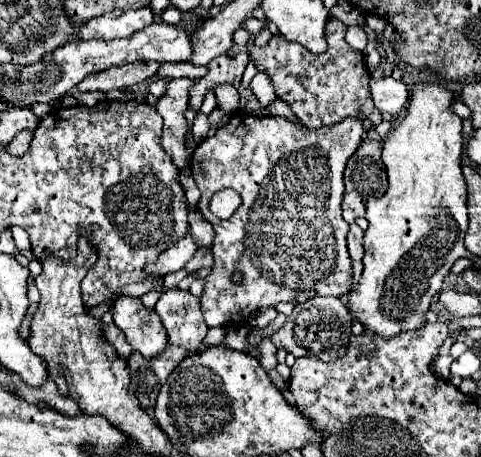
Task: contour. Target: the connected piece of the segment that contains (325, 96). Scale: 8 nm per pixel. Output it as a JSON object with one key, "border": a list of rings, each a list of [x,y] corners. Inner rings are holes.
{"border":[[[330,18],[325,26],[328,46],[326,52],[322,54],[312,54],[304,46],[284,40],[284,36],[280,34],[272,36],[266,46],[256,46],[256,44],[246,46],[248,56],[258,68],[258,72],[268,74],[276,96],[292,108],[292,112],[306,128],[332,126],[348,116],[368,118],[374,126],[382,122],[382,116],[378,108],[372,104],[368,94],[370,74],[364,66],[364,56],[362,52],[356,52],[346,44],[344,34],[346,34],[346,24]]]}

